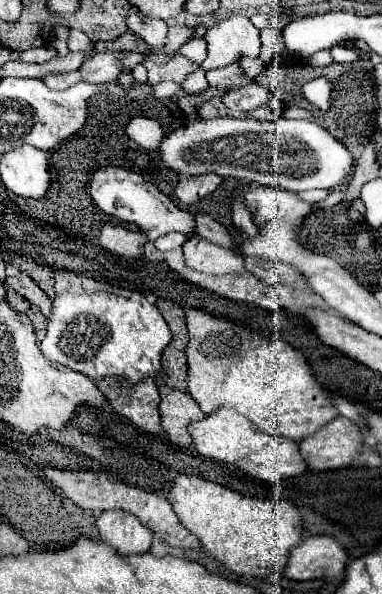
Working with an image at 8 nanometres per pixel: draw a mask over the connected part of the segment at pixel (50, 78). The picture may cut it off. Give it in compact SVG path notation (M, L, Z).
M76 71L76 73L54 73L54 75L46 75L42 81L44 81L50 89L62 91L62 89L68 89L68 87L80 83L82 77L80 77L78 71Z

